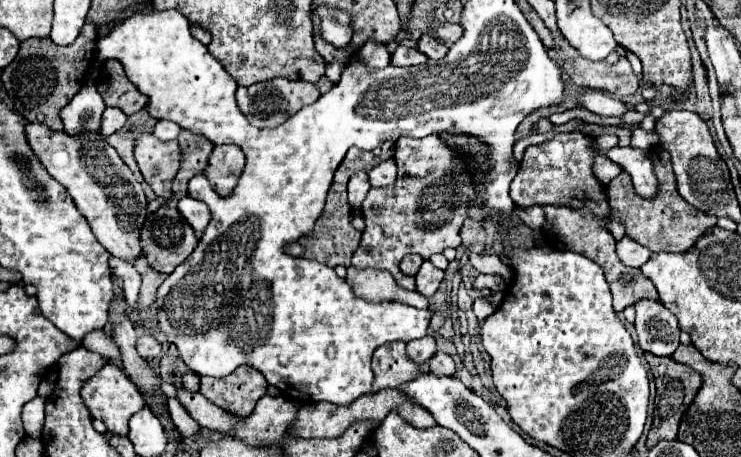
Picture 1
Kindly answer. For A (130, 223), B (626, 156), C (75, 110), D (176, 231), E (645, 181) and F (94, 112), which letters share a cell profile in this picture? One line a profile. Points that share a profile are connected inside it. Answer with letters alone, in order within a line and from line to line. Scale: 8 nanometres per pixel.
A
B E
C F
D

